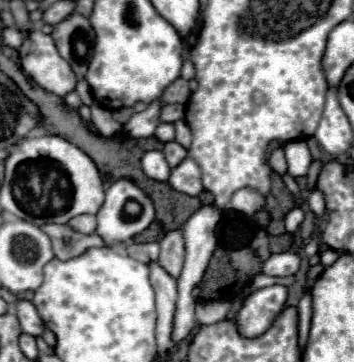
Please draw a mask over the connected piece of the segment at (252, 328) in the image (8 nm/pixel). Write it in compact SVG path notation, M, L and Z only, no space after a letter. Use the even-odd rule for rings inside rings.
M272 285L254 291L242 301L242 307L234 315L238 333L246 339L256 339L270 329L274 319L286 307L286 287Z

